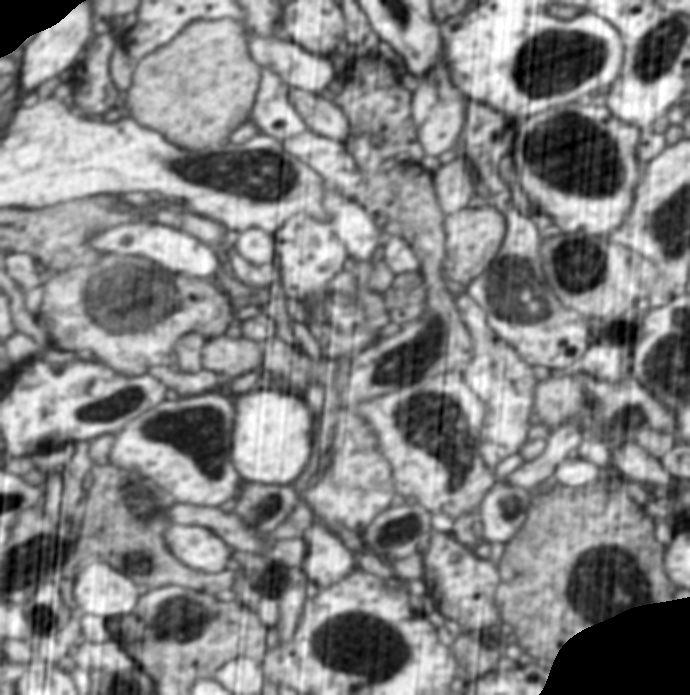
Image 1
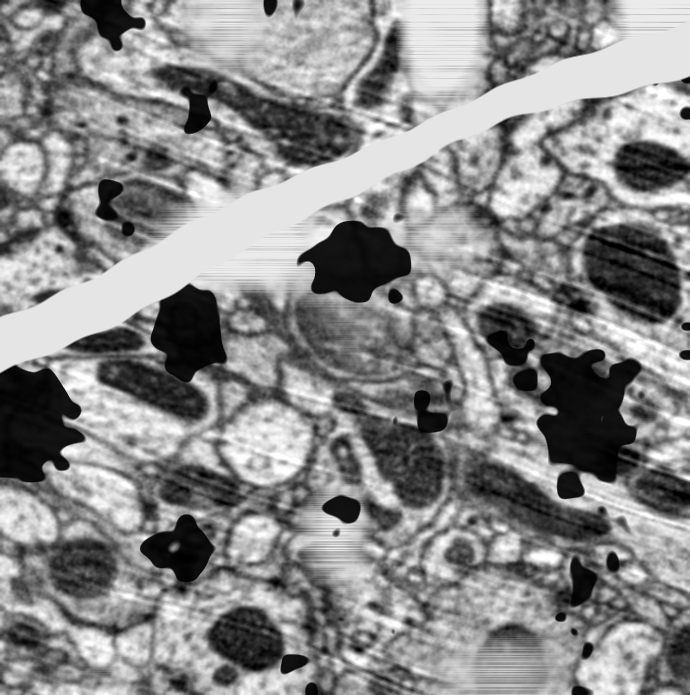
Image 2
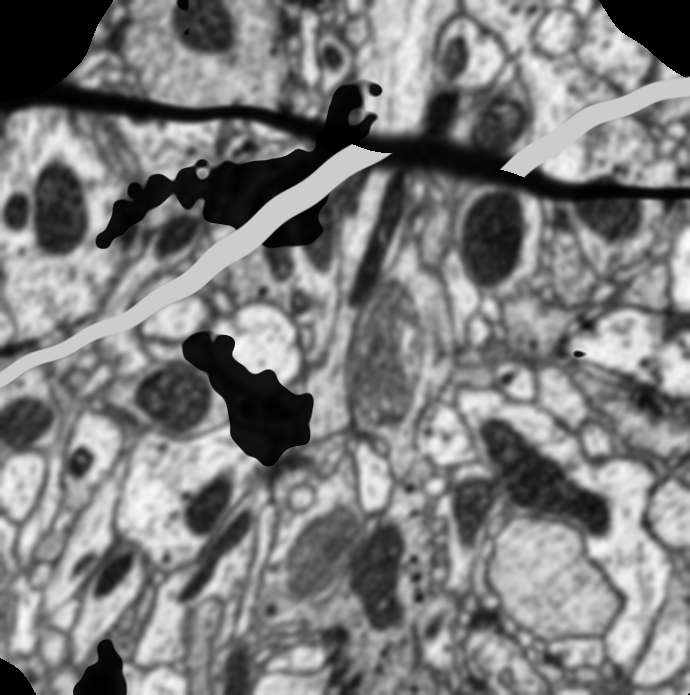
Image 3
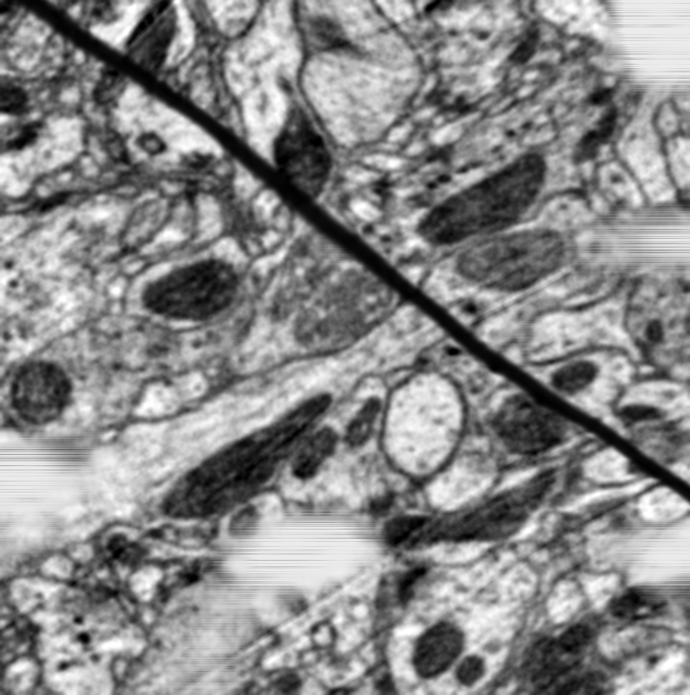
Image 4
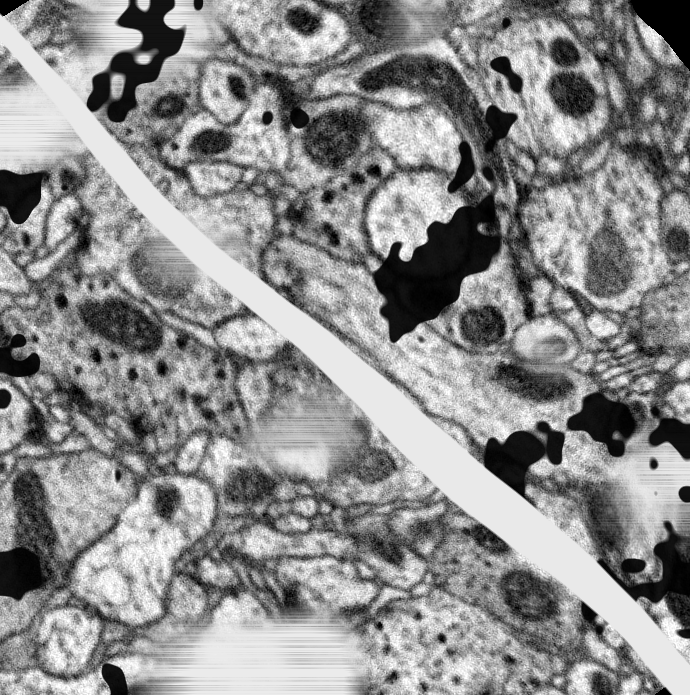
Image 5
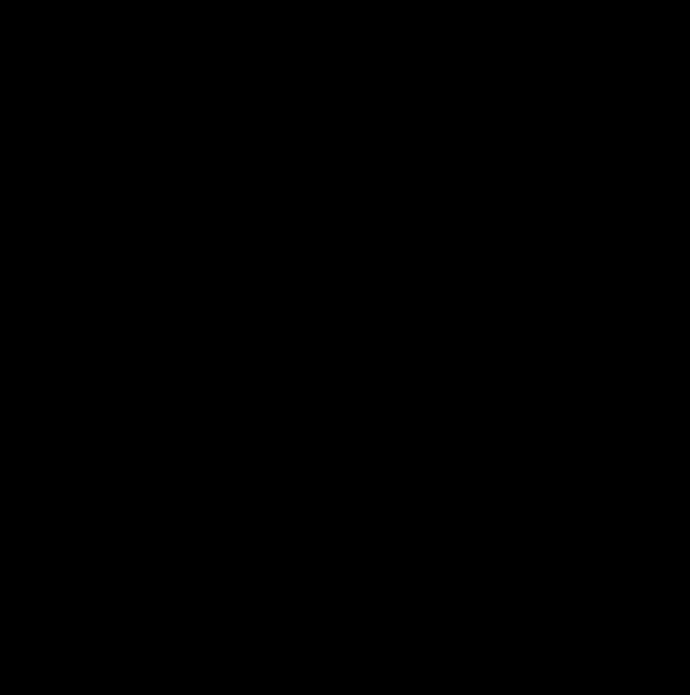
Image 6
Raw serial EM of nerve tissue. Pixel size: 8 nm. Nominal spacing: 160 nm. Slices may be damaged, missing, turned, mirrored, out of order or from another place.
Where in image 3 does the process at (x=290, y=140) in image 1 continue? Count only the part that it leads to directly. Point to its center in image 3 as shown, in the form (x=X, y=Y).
(x=514, y=378)

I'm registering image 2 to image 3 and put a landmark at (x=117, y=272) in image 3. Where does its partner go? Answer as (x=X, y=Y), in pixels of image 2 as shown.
(x=243, y=571)

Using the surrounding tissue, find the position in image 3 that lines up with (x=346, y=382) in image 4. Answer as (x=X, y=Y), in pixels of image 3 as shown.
(x=334, y=291)

